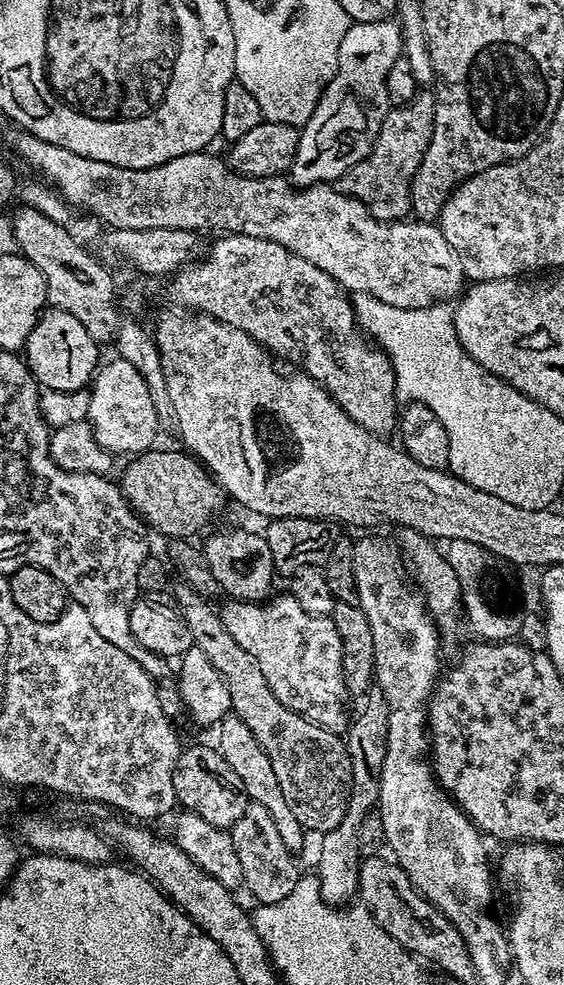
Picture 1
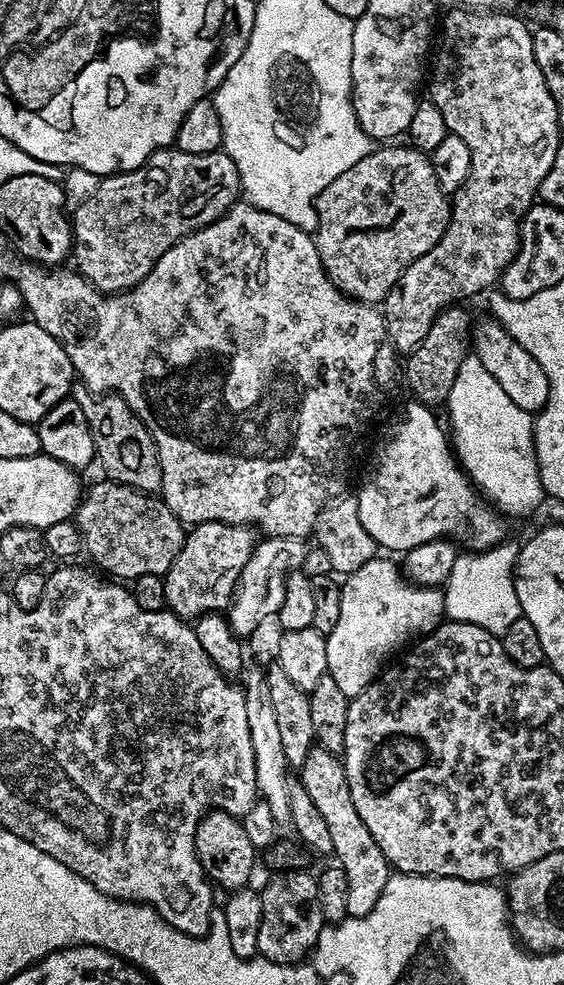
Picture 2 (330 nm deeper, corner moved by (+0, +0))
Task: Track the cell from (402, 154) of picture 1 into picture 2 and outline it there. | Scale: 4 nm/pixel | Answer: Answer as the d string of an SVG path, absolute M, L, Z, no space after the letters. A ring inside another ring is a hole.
M396 146L377 147L370 154L366 154L366 158L362 158L362 162L354 162L354 166L350 166L350 170L346 170L346 174L338 174L338 178L334 178L334 182L330 182L330 186L326 186L326 190L322 190L322 194L316 197L315 203L318 226L314 233L314 239L318 254L322 258L324 272L341 292L345 292L354 300L361 300L363 304L373 306L383 302L390 294L390 290L399 284L400 276L410 266L410 262L422 258L422 254L426 254L442 238L442 234L446 234L448 223L452 217L449 197L442 190L442 186L438 186L438 178L434 174L431 159L425 153L411 146L405 146L405 148L392 147Z

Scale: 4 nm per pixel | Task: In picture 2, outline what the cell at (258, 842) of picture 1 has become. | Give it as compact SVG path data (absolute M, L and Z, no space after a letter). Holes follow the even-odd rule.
M280 872L268 880L260 894L260 925L256 952L275 964L299 964L318 942L320 929L325 927L324 912L320 908L317 877L308 872Z

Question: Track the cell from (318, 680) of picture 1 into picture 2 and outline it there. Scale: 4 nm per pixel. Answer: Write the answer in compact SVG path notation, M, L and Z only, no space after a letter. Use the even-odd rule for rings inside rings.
M314 746L306 754L306 762L300 769L298 778L302 786L306 786L306 794L310 794L314 806L318 806L322 813L330 830L330 838L334 838L334 856L335 859L340 859L337 860L338 867L346 870L348 916L365 916L374 908L374 902L378 902L386 886L390 865L378 842L374 842L370 830L366 830L366 822L362 822L362 818L358 818L358 810L354 810L354 798L350 798L350 782L346 782L344 761L337 753Z

